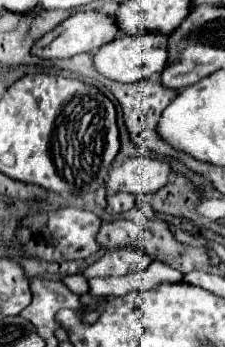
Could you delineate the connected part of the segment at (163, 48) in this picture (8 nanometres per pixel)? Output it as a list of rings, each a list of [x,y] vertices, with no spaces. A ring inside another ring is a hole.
[[[142,33],[138,37],[132,35],[122,35],[116,37],[114,41],[102,45],[96,53],[94,53],[94,67],[108,79],[112,81],[120,81],[120,83],[134,83],[140,79],[148,79],[154,77],[158,73],[164,71],[166,63],[170,59],[168,53],[168,35],[162,33]]]

